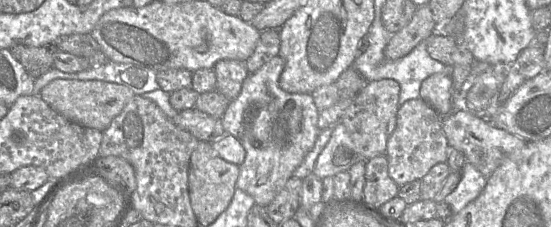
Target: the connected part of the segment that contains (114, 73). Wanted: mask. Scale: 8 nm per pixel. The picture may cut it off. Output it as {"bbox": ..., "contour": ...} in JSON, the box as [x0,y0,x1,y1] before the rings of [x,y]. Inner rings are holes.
{"bbox":[32,61,179,119],"contour":[[[110,61],[99,67],[90,67],[75,73],[62,72],[53,67],[35,80],[32,94],[39,95],[43,87],[59,78],[114,82],[127,86],[135,95],[143,95],[152,100],[170,119],[173,119],[179,112],[171,106],[170,93],[160,88],[156,75],[157,72],[148,68]]]}

